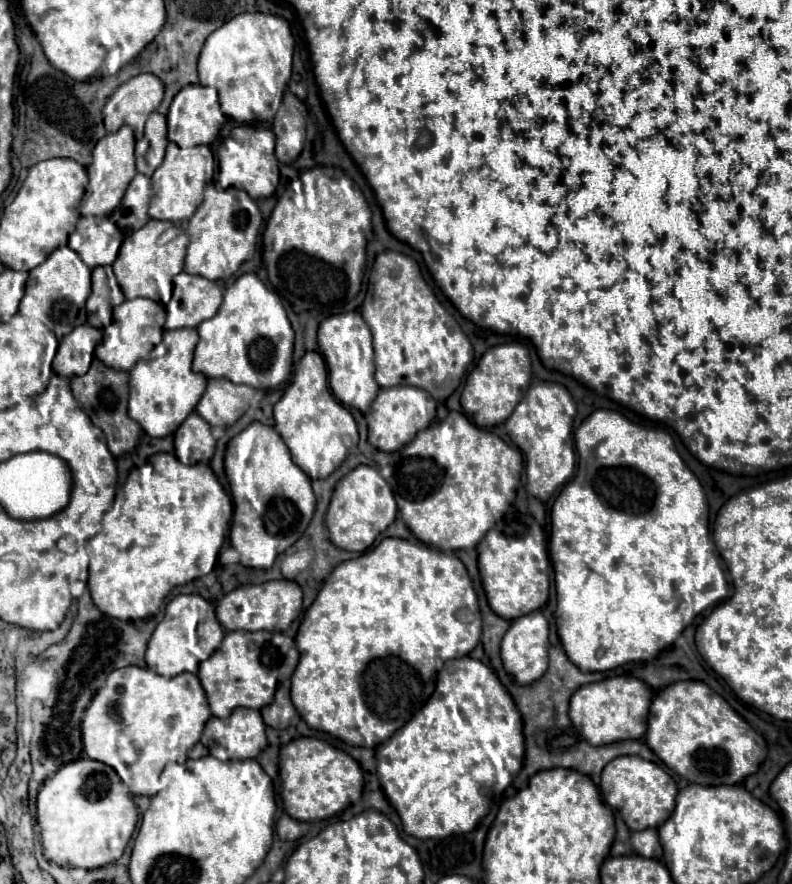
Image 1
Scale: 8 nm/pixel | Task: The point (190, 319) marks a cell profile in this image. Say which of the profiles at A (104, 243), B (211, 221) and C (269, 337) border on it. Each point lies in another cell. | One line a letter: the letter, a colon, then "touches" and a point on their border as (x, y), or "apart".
A: apart
B: touches (201, 275)
C: touches (215, 312)

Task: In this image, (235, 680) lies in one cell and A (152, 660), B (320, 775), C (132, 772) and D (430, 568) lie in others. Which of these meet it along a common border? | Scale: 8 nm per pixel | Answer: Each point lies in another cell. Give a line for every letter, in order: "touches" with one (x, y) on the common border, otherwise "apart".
A: touches (211, 654)
B: apart
C: touches (205, 694)
D: touches (297, 658)

